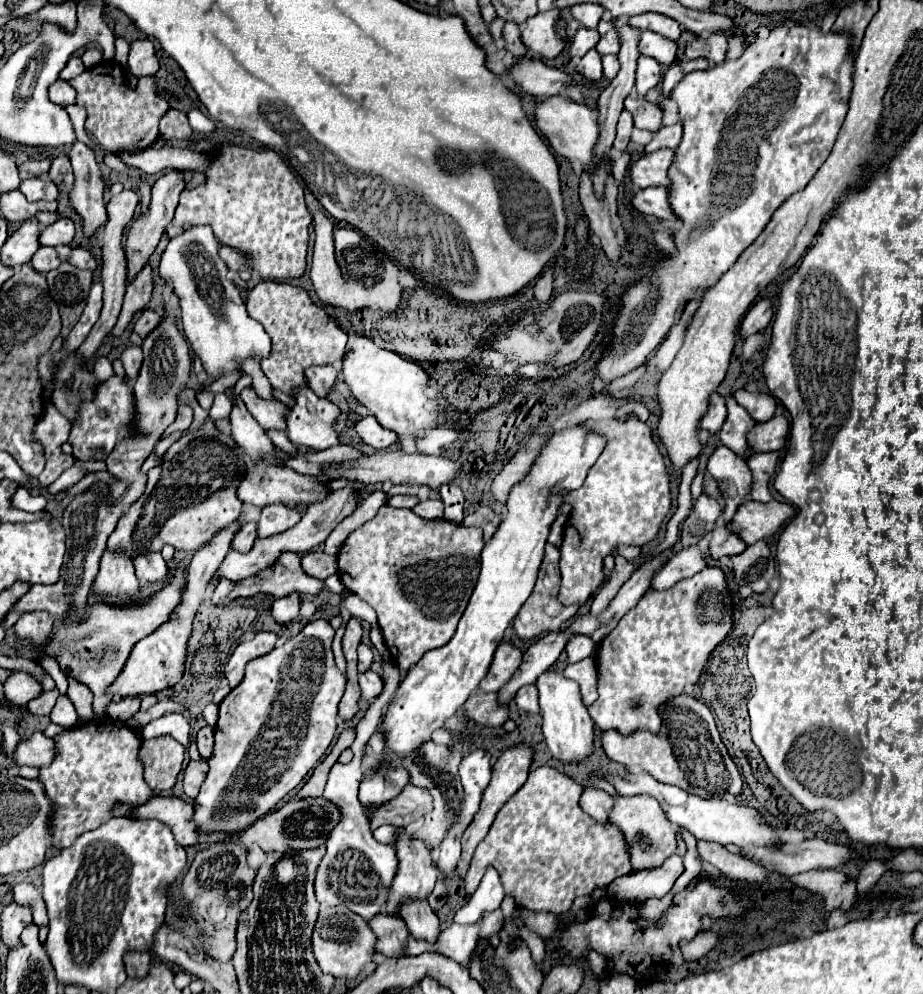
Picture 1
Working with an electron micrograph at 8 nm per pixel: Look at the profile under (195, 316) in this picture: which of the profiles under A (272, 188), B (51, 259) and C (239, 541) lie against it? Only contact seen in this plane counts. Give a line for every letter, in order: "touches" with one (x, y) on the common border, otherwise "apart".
A: touches (212, 231)
B: apart
C: apart

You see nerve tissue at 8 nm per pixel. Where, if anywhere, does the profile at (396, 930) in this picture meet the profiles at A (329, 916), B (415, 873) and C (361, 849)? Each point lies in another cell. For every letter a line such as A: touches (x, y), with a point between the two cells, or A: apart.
A: touches (374, 935)
B: touches (391, 914)
C: touches (376, 915)

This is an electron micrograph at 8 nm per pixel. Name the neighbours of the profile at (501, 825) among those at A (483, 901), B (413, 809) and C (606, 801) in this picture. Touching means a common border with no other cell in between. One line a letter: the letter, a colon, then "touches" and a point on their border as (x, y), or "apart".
A: touches (498, 877)
B: apart
C: touches (587, 813)

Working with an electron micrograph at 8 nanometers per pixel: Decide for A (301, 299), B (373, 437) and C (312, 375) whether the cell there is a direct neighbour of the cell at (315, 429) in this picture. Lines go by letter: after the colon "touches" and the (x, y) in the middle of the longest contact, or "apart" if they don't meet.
A: touches (297, 386)
B: apart
C: touches (315, 393)

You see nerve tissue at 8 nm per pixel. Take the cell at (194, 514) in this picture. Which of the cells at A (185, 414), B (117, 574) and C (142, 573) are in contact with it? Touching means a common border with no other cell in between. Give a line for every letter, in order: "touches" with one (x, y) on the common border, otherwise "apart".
A: touches (192, 420)
B: touches (122, 549)
C: touches (146, 552)

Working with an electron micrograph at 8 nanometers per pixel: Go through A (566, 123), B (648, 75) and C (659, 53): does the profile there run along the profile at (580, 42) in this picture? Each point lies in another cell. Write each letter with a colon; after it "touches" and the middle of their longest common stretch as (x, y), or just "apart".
A: apart
B: apart
C: apart

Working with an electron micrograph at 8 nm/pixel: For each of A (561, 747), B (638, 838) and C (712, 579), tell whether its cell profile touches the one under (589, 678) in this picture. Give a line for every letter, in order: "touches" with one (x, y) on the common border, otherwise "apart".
A: touches (579, 689)
B: apart
C: touches (596, 684)

